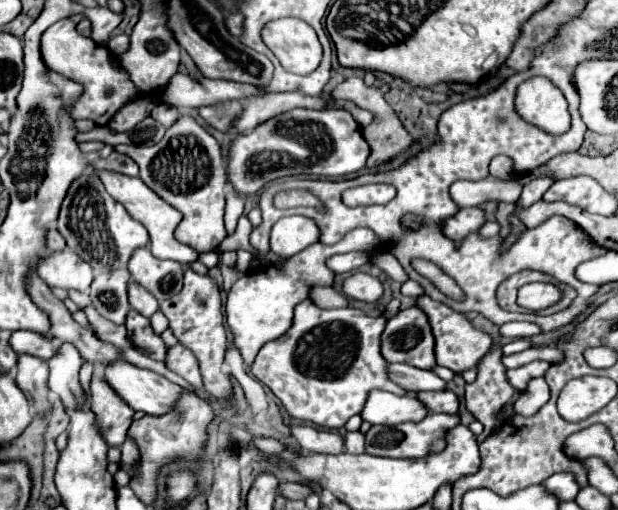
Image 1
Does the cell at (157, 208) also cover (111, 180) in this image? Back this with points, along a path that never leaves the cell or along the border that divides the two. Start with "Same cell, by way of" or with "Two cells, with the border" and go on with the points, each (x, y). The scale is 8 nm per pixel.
Same cell, by way of (120, 191)

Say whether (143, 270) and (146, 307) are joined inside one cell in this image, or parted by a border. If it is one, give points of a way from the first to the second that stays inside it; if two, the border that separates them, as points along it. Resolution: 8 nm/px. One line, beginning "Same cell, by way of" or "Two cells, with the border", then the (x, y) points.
Two cells, with the border (131, 279), (134, 279), (140, 286), (148, 290), (160, 304)

